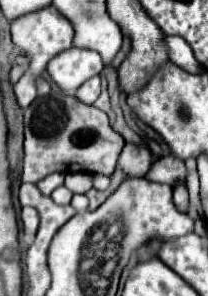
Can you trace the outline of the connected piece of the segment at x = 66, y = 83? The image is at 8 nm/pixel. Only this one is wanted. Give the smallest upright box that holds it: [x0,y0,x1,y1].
[46,47,104,93]

